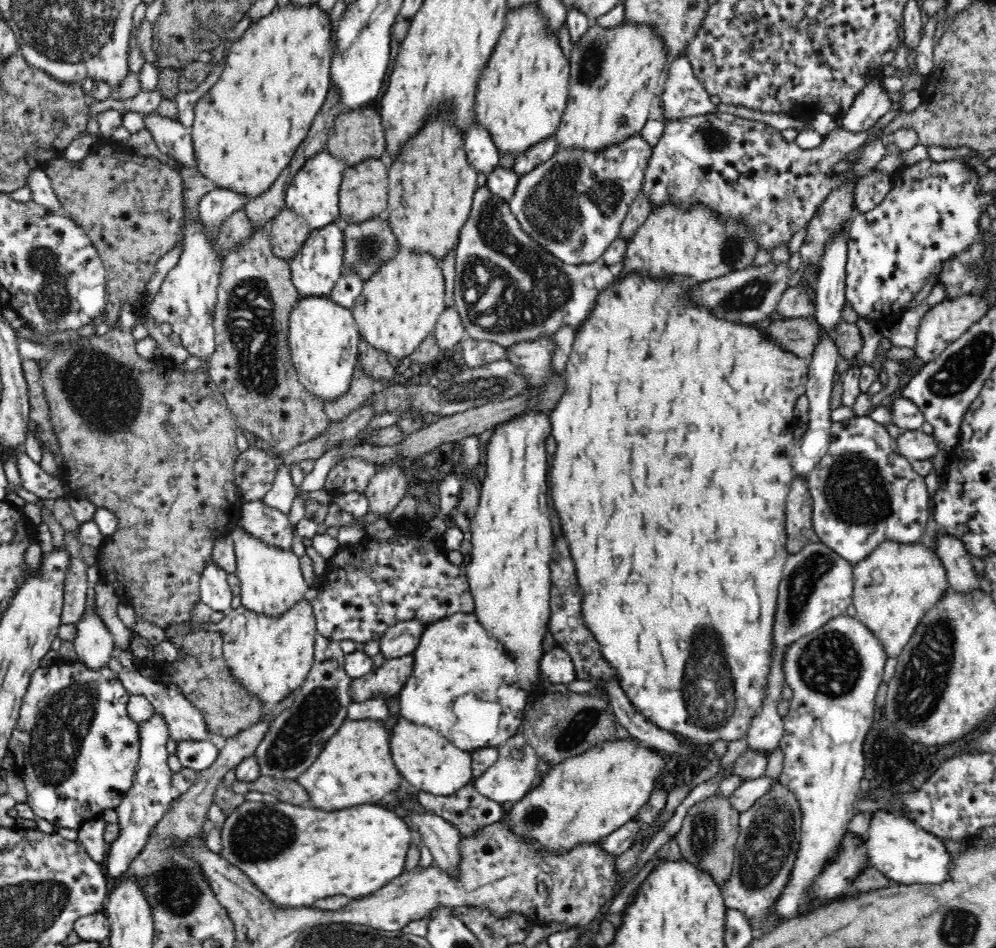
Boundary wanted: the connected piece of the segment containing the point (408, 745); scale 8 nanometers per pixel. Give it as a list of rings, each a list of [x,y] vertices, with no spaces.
[[[400,718],[392,728],[390,752],[400,774],[420,791],[430,792],[436,796],[449,796],[460,788],[471,784],[473,768],[469,752],[452,746],[444,736],[430,728],[418,728],[408,720]]]

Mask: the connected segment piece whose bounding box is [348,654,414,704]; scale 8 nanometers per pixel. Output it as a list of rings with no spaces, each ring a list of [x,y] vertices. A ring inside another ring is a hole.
[[[412,654],[387,659],[382,668],[373,667],[364,676],[352,678],[348,684],[350,702],[382,700],[388,704],[389,699],[398,699],[408,674],[412,672],[412,662],[414,662]]]

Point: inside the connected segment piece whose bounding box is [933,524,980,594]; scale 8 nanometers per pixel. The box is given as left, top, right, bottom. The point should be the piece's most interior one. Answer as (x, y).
(961, 576)

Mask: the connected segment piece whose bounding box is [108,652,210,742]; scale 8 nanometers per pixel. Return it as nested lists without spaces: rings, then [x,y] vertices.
[[[112,652],[110,660],[108,662],[111,670],[118,675],[118,678],[122,681],[123,687],[130,692],[130,695],[136,695],[138,693],[145,694],[146,699],[152,703],[155,708],[155,713],[162,715],[162,719],[166,721],[166,727],[170,731],[170,736],[175,742],[182,741],[210,741],[210,732],[206,726],[206,721],[201,715],[201,712],[184,696],[184,693],[180,691],[180,688],[174,683],[167,680],[166,682],[152,682],[150,679],[146,679],[140,675],[138,671],[128,673],[124,671],[124,666],[120,664],[120,660],[116,655],[116,652]]]

